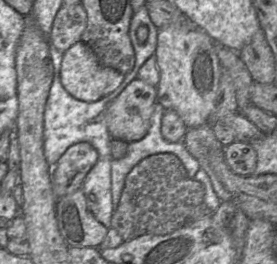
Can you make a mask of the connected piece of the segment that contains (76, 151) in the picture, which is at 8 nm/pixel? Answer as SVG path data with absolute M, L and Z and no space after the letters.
M87 142L71 145L51 172L55 198L61 198L82 188L84 179L98 160L96 149Z

